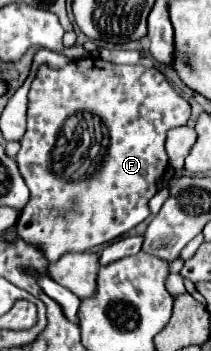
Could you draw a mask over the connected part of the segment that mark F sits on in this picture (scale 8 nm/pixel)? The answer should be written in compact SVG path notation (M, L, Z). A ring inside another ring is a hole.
M86 57L86 59L80 59L78 63L68 63L62 69L50 69L50 67L44 69L42 67L38 71L32 87L30 87L30 93L28 93L28 129L26 129L24 137L20 139L22 147L20 147L18 157L16 157L20 173L30 189L30 201L18 217L18 235L24 241L28 241L30 245L40 247L48 261L58 261L68 251L90 251L92 247L108 243L108 241L124 235L126 231L130 231L138 223L142 223L150 215L148 201L156 193L156 179L168 169L168 155L164 149L166 133L172 127L184 125L188 121L188 117L190 117L188 101L184 97L180 97L174 91L174 87L166 81L166 77L152 65L144 65L144 63L140 63L140 65L112 65L108 61Z

